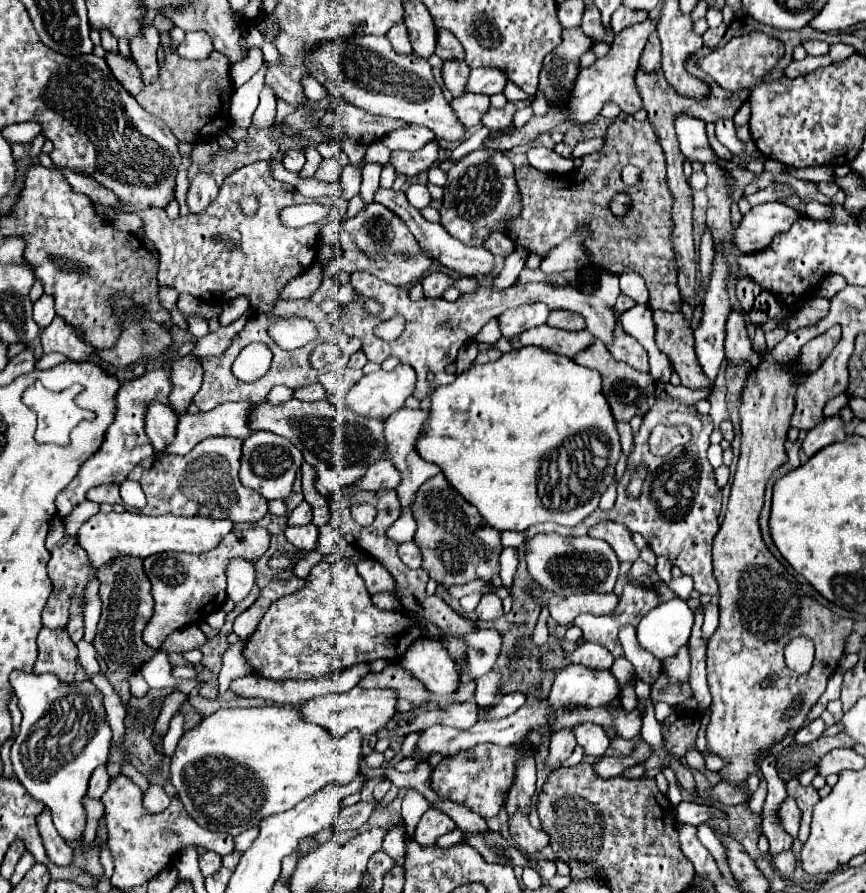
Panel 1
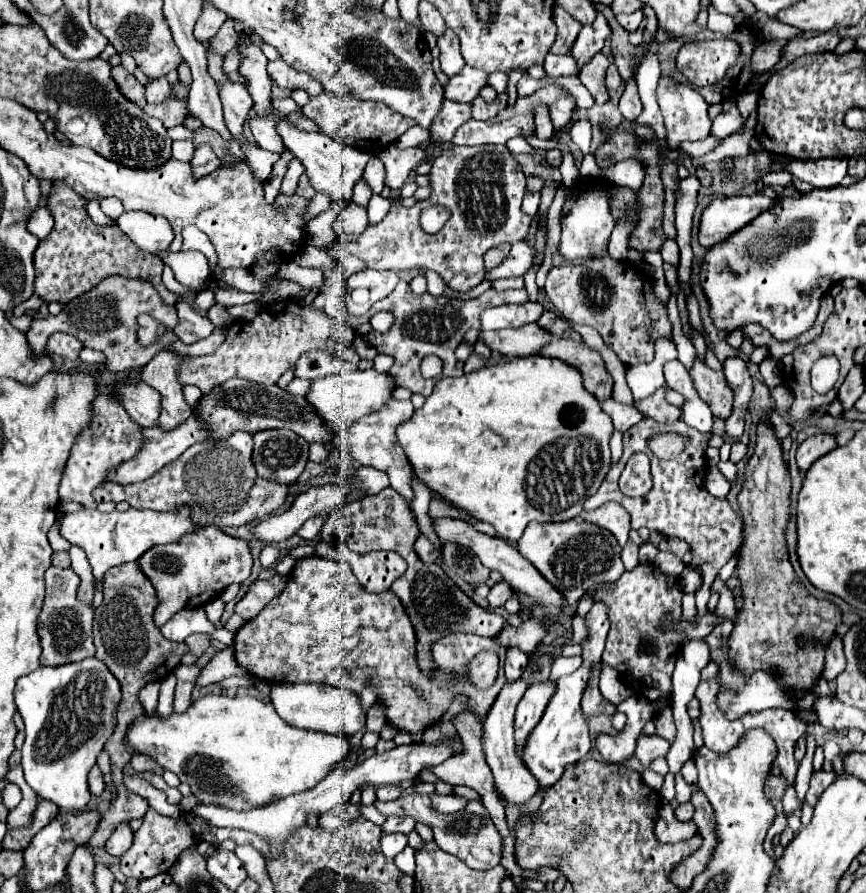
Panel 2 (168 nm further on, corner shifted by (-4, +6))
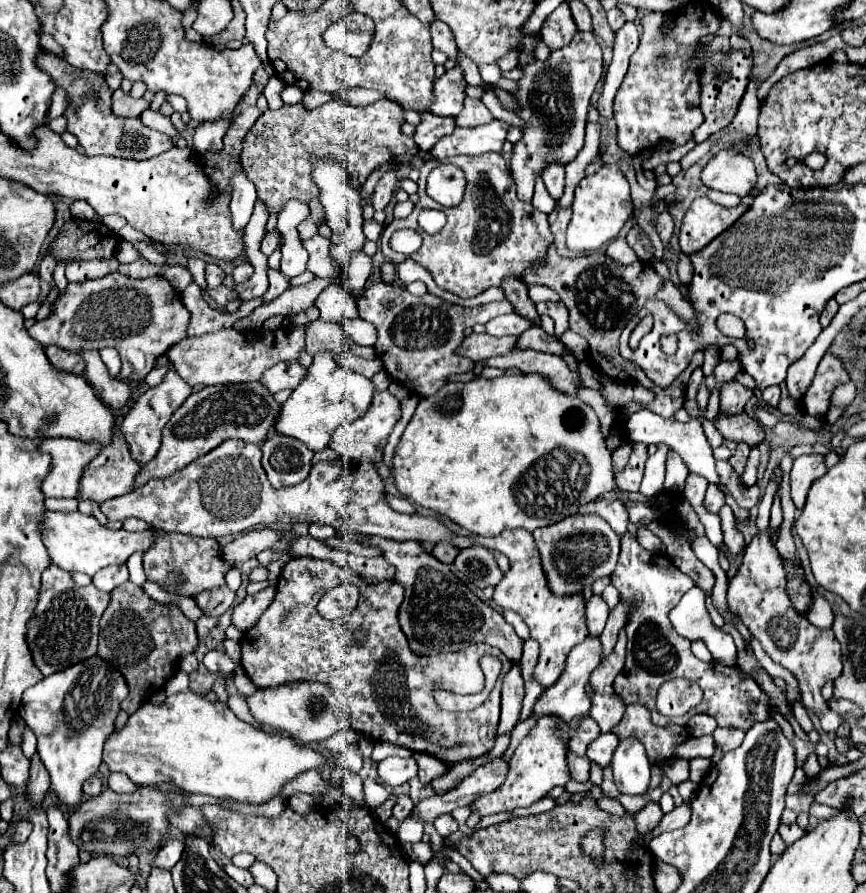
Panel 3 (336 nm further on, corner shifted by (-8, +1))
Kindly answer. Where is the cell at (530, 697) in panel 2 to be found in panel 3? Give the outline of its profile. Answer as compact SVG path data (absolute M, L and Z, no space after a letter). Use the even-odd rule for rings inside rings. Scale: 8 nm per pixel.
M587 636L581 644L577 644L577 646L571 650L569 658L567 658L567 666L565 666L561 678L559 678L551 688L547 688L547 690L541 694L541 698L537 700L537 704L535 704L535 708L533 708L533 718L541 718L543 714L553 712L553 714L565 716L565 722L571 722L573 718L581 718L581 716L589 714L591 700L589 700L587 694L585 694L585 684L589 682L591 672L599 666L601 656L603 656L603 648L599 646L599 638L597 638L597 636Z

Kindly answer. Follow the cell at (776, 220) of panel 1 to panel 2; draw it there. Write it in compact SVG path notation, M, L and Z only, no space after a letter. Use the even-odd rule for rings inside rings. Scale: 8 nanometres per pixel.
M735 195L711 201L701 217L699 243L711 247L719 241L725 241L727 237L731 237L731 233L737 233L739 229L743 229L743 225L755 221L759 213L773 209L777 203L777 199L769 199L765 195Z

